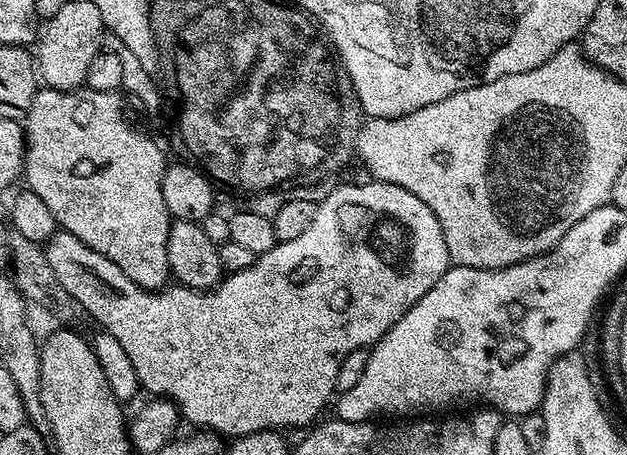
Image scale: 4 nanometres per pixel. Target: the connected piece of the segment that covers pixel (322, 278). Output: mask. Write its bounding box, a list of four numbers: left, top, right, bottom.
[45,179,451,439]

